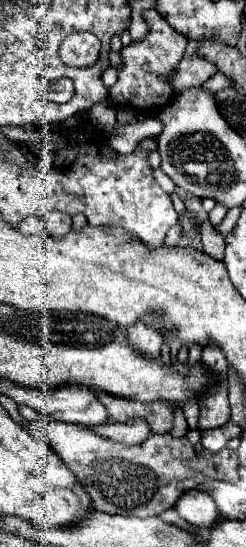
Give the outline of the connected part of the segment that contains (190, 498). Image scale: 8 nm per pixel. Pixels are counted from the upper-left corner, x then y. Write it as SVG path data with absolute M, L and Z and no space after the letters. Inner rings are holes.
M187 491L175 503L175 509L193 527L211 529L215 523L219 523L223 519L217 505L215 505L215 501L213 501L213 497L205 491Z

